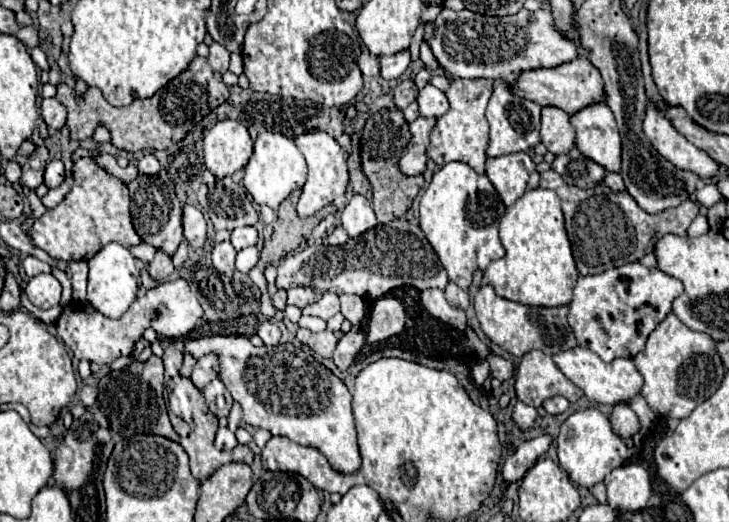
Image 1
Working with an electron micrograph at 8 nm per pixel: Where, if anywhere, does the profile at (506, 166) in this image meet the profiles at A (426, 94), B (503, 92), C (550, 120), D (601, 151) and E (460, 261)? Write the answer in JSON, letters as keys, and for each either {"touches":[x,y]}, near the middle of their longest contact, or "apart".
{"A":"apart","B":{"touches":[509,153]},"C":"apart","D":"apart","E":{"touches":[496,190]}}

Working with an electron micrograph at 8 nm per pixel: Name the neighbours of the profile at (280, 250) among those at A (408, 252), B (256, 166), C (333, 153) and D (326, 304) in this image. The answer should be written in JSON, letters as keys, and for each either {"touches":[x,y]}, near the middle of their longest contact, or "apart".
{"A":{"touches":[290,252]},"B":{"touches":[287,197]},"C":{"touches":[296,204]},"D":"apart"}

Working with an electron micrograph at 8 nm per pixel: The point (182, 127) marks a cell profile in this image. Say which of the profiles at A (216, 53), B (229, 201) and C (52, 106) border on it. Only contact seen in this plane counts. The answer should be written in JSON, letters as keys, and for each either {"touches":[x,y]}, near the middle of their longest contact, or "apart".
{"A":{"touches":[213,68]},"B":"apart","C":{"touches":[65,109]}}

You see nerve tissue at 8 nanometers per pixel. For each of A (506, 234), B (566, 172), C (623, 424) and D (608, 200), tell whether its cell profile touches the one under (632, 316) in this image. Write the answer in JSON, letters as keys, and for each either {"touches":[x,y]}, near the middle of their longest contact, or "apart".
{"A":{"touches":[572,290]},"B":"apart","C":"apart","D":{"touches":[609,269]}}

